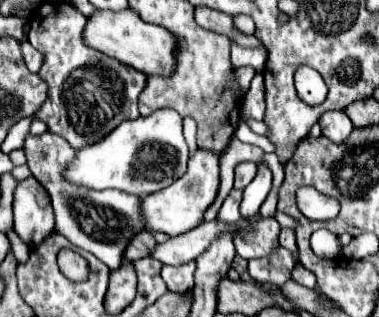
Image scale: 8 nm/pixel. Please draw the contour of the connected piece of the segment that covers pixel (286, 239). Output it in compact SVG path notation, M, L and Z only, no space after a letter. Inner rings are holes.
M281 229L281 233L279 233L279 243L281 243L283 247L289 247L289 249L293 249L293 253L295 253L295 257L297 257L297 245L295 245L295 233L293 233L291 229Z

